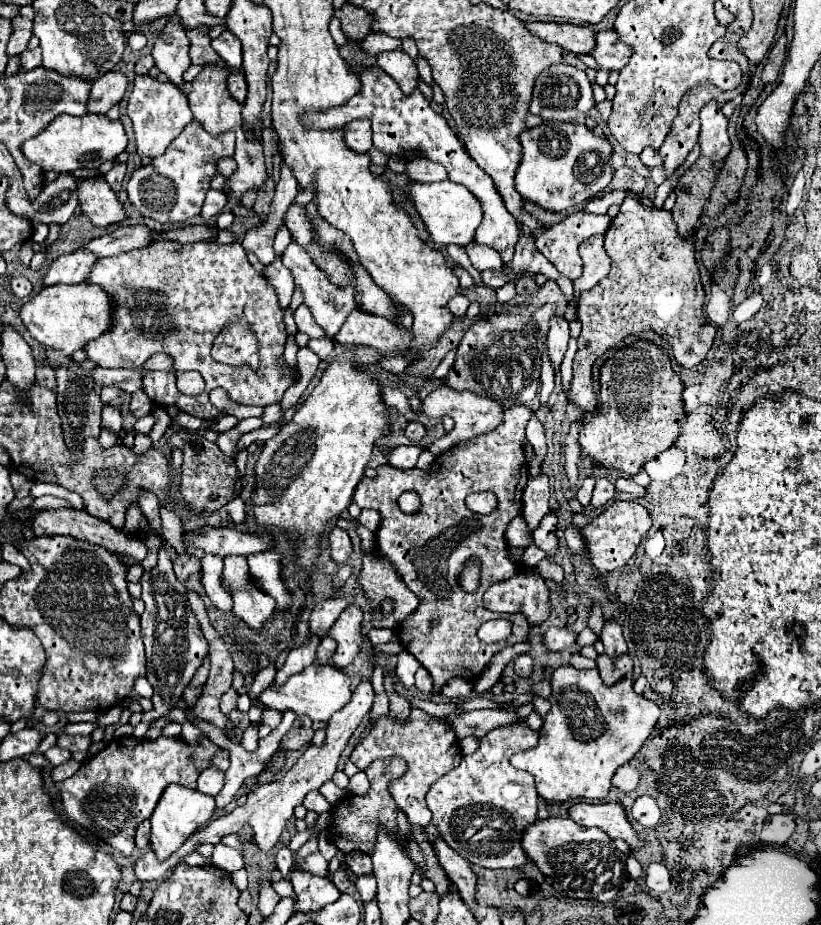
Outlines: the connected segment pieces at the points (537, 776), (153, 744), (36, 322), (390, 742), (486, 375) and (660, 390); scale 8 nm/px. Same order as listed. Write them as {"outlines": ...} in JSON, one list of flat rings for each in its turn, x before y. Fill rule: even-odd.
{"outlines":[[[560,666,554,670,550,684,552,708,538,732,538,746,514,754,510,764,530,772,540,798,548,802,576,798,602,800,612,788,610,780,614,772,630,762,650,736,658,722,660,708,642,694,636,694,630,678,606,686,596,668,576,670,572,666]],[[134,736,114,738,102,752,82,762,74,776,56,782,64,814,94,836,100,836,102,832,102,842,124,856,130,856,134,850,136,828,140,822,150,818,164,788,172,782,196,788,196,778,210,766,216,748,218,746,206,738,200,746,188,746,182,738,176,740,166,736,156,740,140,740]],[[56,284,42,288,30,302,22,304,20,318,28,332,42,344,64,354,72,354,84,348,86,342,100,336,110,328,110,298,106,292,94,284]],[[412,708,408,722,390,722,390,716,380,718,374,724,372,732,354,748,354,752,350,754,350,760,360,770,366,770,368,764,372,764,377,759,398,756,398,758,406,760,408,770,404,776,390,782,390,794,394,796,398,808,408,816,410,824,426,828,432,822,432,812,428,810,424,796,440,776,444,776,446,772,450,772,452,768,456,768,460,764,462,752,456,742,458,740,454,736,454,732,450,732,444,726,444,718,434,718,434,716,424,714,422,710]],[[546,280,546,284,538,288,534,300,506,306,474,322,456,350,456,362,446,376,446,386,478,392,502,406,528,404,538,392,542,348,550,328,548,322,552,316,564,314,566,306,568,300,556,280]],[[640,340,636,344,616,350,600,366,600,400,602,402,596,414,584,414,584,420,580,426,582,452,606,468,618,468,634,476,648,460,654,460,660,452,668,450,678,438,682,420,686,418,682,390,684,390,684,384,678,378,678,374,672,370,668,350,656,346,650,340]]]}

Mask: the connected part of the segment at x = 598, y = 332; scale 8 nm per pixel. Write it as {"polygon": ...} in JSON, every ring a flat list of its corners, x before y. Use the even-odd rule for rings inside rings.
{"polygon":[[626,194,624,202,620,204,620,212,612,220,604,238,606,238,604,248,612,258,612,270,592,290,582,292,580,296,578,318,582,320,582,332,578,336,578,352,574,358,574,378,566,394,568,400,574,402,574,406,586,412,592,412,596,408,596,402,592,402,590,368,598,356,602,356,608,348,614,348,624,336,638,334,646,328,652,328,666,338,666,344,668,348,672,348,672,354,677,363,685,368,691,368,706,358,716,334,716,328,708,322,704,314,704,290,700,284,698,264,694,258,694,240,692,238,680,240,670,212,654,206,646,208,644,204,640,204,640,200,634,194]]}

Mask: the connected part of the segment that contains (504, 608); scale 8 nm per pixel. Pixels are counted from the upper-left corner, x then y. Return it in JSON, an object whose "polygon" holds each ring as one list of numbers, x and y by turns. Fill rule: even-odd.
{"polygon":[[524,570,518,576,492,584,484,594,484,606,492,612,524,612,528,622,540,624,550,614,550,592,536,570]]}

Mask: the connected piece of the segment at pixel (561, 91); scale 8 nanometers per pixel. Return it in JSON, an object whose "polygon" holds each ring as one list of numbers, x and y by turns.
{"polygon":[[552,64,546,72,542,72,534,86,534,98,530,102,530,112,542,116,544,120,560,120,574,122,578,116,586,114,594,106,592,84,588,82,584,70,568,64]]}

